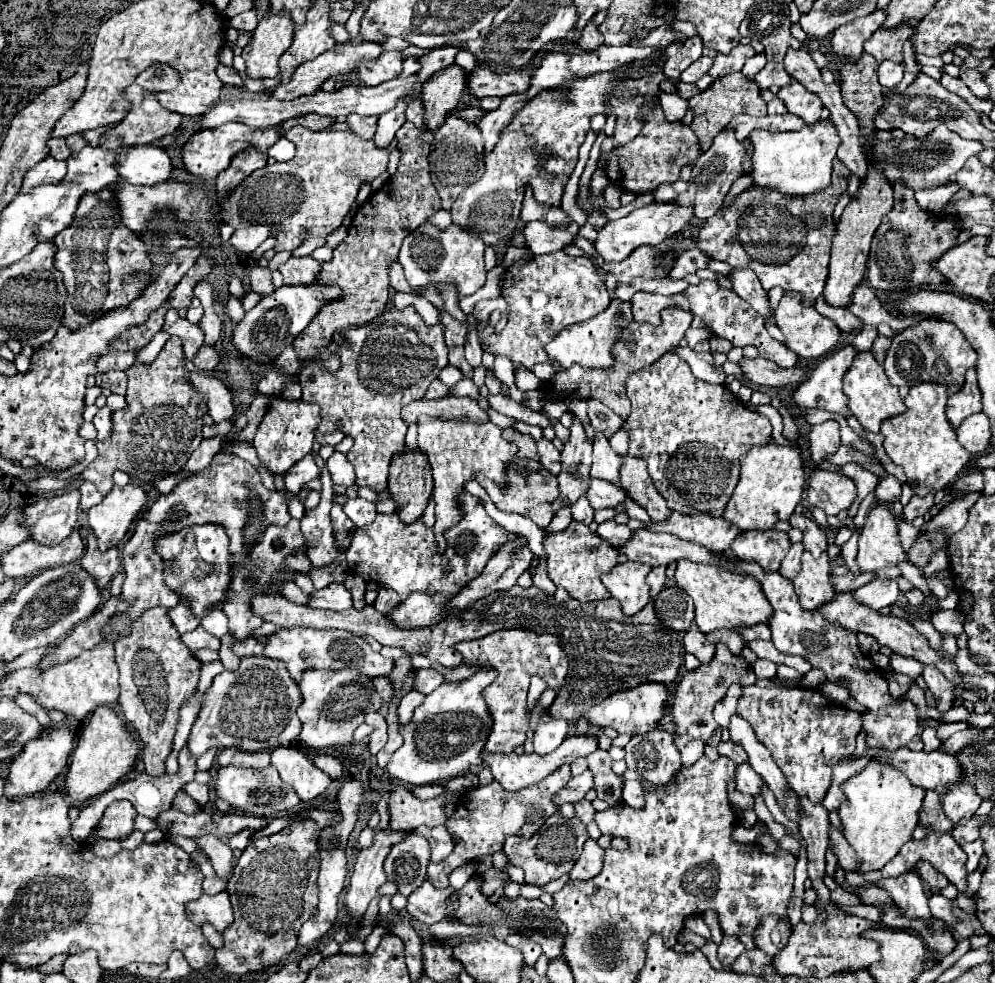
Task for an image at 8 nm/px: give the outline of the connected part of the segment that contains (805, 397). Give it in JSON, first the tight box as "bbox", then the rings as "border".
{"bbox":[792,345,856,415],"border":[[[846,345],[836,353],[828,355],[818,363],[812,377],[798,385],[792,393],[792,399],[798,407],[804,409],[826,409],[830,413],[844,415],[850,413],[846,409],[846,397],[842,393],[842,377],[850,369],[856,351]]]}

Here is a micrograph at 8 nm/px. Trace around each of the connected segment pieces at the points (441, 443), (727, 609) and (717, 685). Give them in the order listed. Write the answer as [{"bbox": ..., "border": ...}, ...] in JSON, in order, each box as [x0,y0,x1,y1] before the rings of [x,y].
[{"bbox":[418,417,518,551],"border":[[[424,417],[418,421],[418,447],[426,453],[432,475],[434,475],[434,501],[436,501],[436,541],[440,551],[446,549],[444,531],[454,527],[462,513],[456,507],[456,495],[468,479],[474,479],[474,471],[482,471],[488,479],[494,479],[498,485],[504,485],[504,467],[518,453],[516,443],[510,443],[502,437],[502,429],[490,421],[474,423],[466,417],[462,419],[440,419],[440,417]]]},{"bbox":[676,559,772,633],"border":[[[686,559],[676,561],[676,585],[694,599],[694,621],[702,633],[712,633],[716,629],[736,629],[738,625],[768,623],[768,617],[772,615],[772,605],[762,593],[758,581],[742,573],[734,573],[722,565],[702,565]]]},{"bbox":[670,643,756,742],"border":[[[718,643],[710,665],[700,665],[694,671],[682,673],[680,681],[676,683],[674,701],[670,705],[670,715],[676,723],[676,735],[688,735],[694,739],[702,739],[704,742],[712,739],[718,731],[718,725],[713,717],[716,701],[726,695],[730,685],[738,683],[744,687],[744,685],[752,685],[754,681],[756,681],[756,675],[752,667],[744,661],[744,657],[732,655],[724,643]]]}]

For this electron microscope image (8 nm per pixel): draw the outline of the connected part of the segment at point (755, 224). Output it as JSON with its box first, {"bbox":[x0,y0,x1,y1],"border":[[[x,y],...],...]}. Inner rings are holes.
{"bbox":[696,157,851,305],"border":[[[837,157],[833,160],[833,171],[834,169],[845,173],[832,173],[830,187],[810,195],[808,203],[802,203],[790,195],[780,195],[772,189],[752,187],[740,193],[730,207],[718,209],[714,217],[704,221],[696,237],[698,249],[712,259],[726,261],[732,267],[752,269],[766,291],[774,285],[780,285],[784,291],[800,293],[802,305],[814,305],[816,297],[824,291],[828,277],[830,249],[836,233],[832,211],[838,197],[846,191],[851,174]],[[758,231],[774,231],[774,243],[764,243],[758,239]],[[782,235],[804,235],[804,247],[796,243],[782,243]]]}

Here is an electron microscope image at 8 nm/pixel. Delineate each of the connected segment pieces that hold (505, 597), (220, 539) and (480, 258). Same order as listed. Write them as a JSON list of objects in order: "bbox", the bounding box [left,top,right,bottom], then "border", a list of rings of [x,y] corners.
[{"bbox":[252,585,684,723],"border":[[[514,585],[512,589],[494,593],[494,597],[482,597],[474,603],[474,609],[468,609],[462,617],[450,613],[438,625],[430,625],[426,629],[400,629],[392,625],[384,615],[380,615],[372,605],[366,605],[360,611],[354,607],[346,611],[322,611],[298,605],[284,595],[270,591],[254,597],[252,611],[258,613],[264,621],[276,623],[280,629],[344,629],[360,637],[362,633],[366,633],[372,635],[380,645],[402,647],[410,655],[426,655],[430,661],[438,661],[444,667],[460,667],[460,653],[456,651],[456,643],[460,641],[480,639],[488,633],[514,627],[532,629],[536,633],[554,633],[560,637],[560,643],[570,661],[570,669],[564,689],[550,707],[550,715],[566,719],[570,723],[578,721],[586,709],[604,701],[618,689],[634,687],[646,681],[670,685],[678,675],[684,653],[682,633],[668,629],[656,619],[654,603],[648,603],[638,615],[626,617],[622,613],[622,607],[614,599],[596,603],[558,603],[554,597],[548,597],[542,589],[534,585],[528,589]]]},{"bbox":[154,525,232,615],"border":[[[190,525],[174,535],[160,537],[154,541],[156,553],[164,561],[164,581],[166,585],[190,603],[194,615],[204,615],[208,607],[222,601],[228,585],[232,583],[230,571],[230,549],[228,549],[226,529],[222,525]]]},{"bbox":[400,223,486,297],"border":[[[430,223],[420,225],[414,233],[408,233],[402,247],[400,257],[406,271],[406,281],[412,287],[420,287],[432,283],[452,283],[458,287],[460,297],[476,293],[486,283],[486,267],[484,267],[484,241],[464,231],[460,225],[450,225],[448,229],[438,229]]]}]

